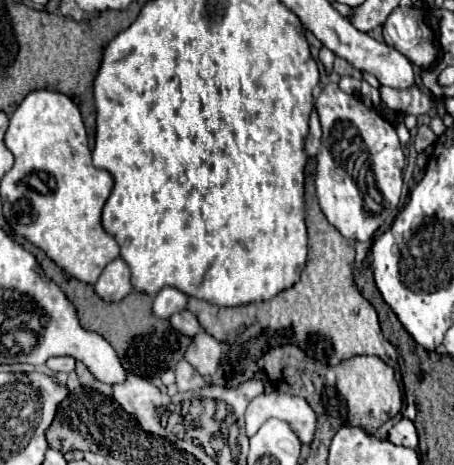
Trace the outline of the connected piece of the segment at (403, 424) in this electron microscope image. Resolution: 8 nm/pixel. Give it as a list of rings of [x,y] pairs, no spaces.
[[[401,419],[397,421],[391,431],[389,431],[389,441],[395,445],[403,445],[403,447],[411,447],[417,449],[417,431],[415,425],[409,419]]]

